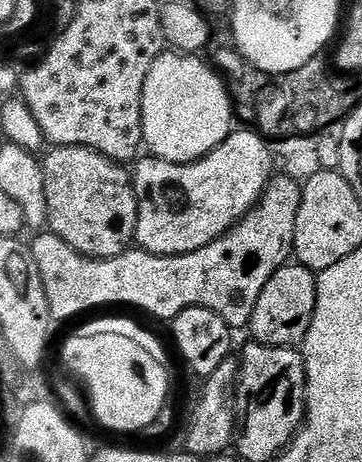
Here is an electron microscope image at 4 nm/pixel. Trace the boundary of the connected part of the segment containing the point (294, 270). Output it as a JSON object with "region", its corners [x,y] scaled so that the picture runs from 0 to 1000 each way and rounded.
{"region":[[[790,574],[735,608],[713,660],[702,660],[702,686],[691,701],[693,732],[749,751],[826,753],[856,712],[856,695],[873,667],[876,589],[826,574]]]}

